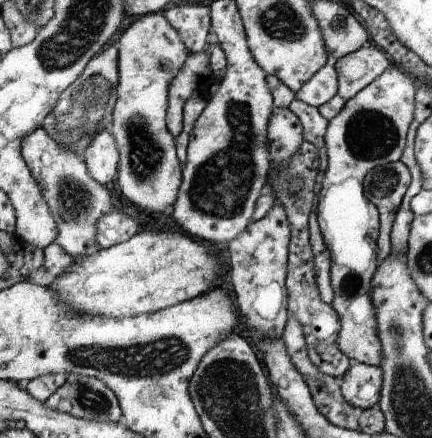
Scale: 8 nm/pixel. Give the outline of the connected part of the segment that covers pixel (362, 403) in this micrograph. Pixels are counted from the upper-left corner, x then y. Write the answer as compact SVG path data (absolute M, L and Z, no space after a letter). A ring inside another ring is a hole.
M352 363L342 377L339 396L356 410L362 411L377 406L382 393L382 369L379 366Z

